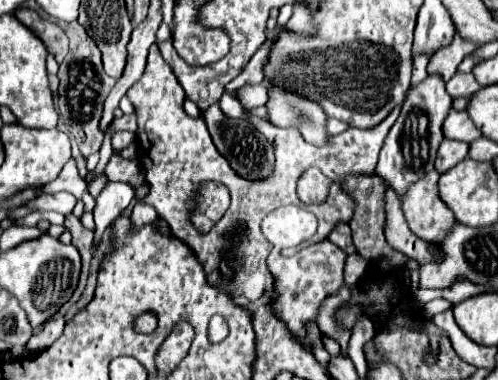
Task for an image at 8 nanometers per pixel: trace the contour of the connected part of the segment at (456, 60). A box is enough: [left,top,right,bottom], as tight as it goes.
[426,32,480,82]

